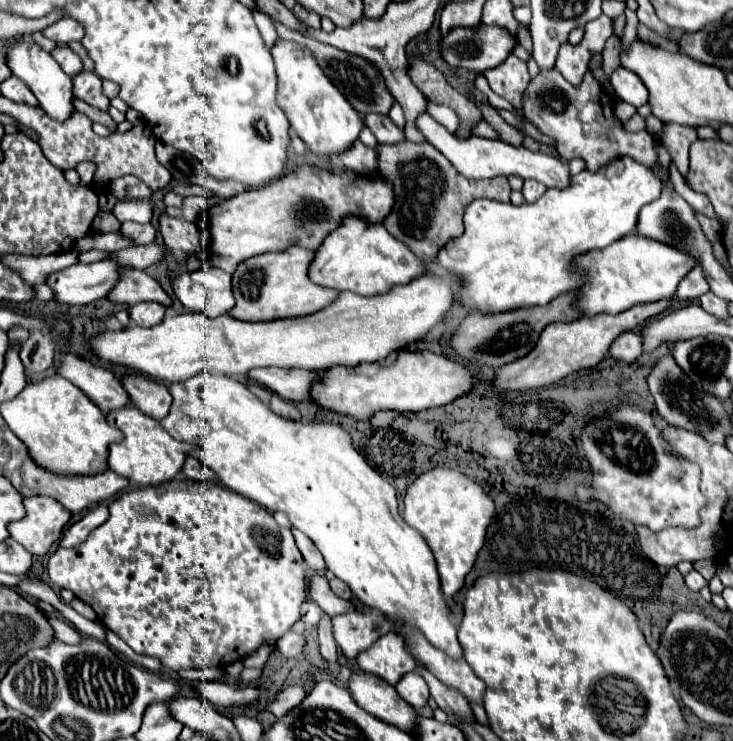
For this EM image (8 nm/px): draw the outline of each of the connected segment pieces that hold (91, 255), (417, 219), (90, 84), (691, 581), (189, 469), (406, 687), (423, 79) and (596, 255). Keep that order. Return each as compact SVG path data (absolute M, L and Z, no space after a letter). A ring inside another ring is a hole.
M90 250L79 255L80 263L88 264L107 259L110 253L103 250Z
M397 142L397 144L377 144L379 158L379 174L393 182L395 190L395 206L391 214L385 218L383 226L401 242L411 246L415 254L419 254L425 262L429 262L451 238L463 234L463 212L465 206L479 198L509 202L511 188L505 176L497 176L491 180L467 180L463 178L453 164L431 144L415 144L415 142Z
M83 70L81 74L77 74L73 78L73 94L77 98L85 100L87 104L99 108L99 110L107 110L109 108L109 98L103 96L101 80L93 72Z
M691 570L691 572L687 572L687 574L685 574L685 584L687 584L691 590L699 592L707 582L703 580L703 576L701 576L697 570Z
M187 458L183 468L181 468L183 476L193 478L193 480L215 480L215 474L211 474L211 470L207 470L197 458Z
M405 674L401 678L399 684L395 684L395 690L397 694L407 702L411 704L415 710L427 706L427 700L429 700L429 690L427 690L427 684L423 682L423 678L419 674Z
M413 55L409 59L409 76L411 80L417 84L417 88L429 98L435 100L439 104L447 104L451 108L457 110L463 126L459 126L457 134L461 134L461 138L471 136L471 122L479 122L479 114L475 114L475 110L471 110L471 106L467 106L467 98L463 94L459 94L457 90L453 90L447 80L443 78L441 71L430 63L426 62L418 55Z
M631 234L611 244L609 248L593 250L585 256L579 256L575 264L583 268L587 276L585 286L577 290L577 294L581 296L577 300L577 306L583 310L583 316L595 316L599 312L619 314L635 304L647 304L675 296L679 282L695 266L699 266L699 260L691 258L691 254L677 250L675 246Z

